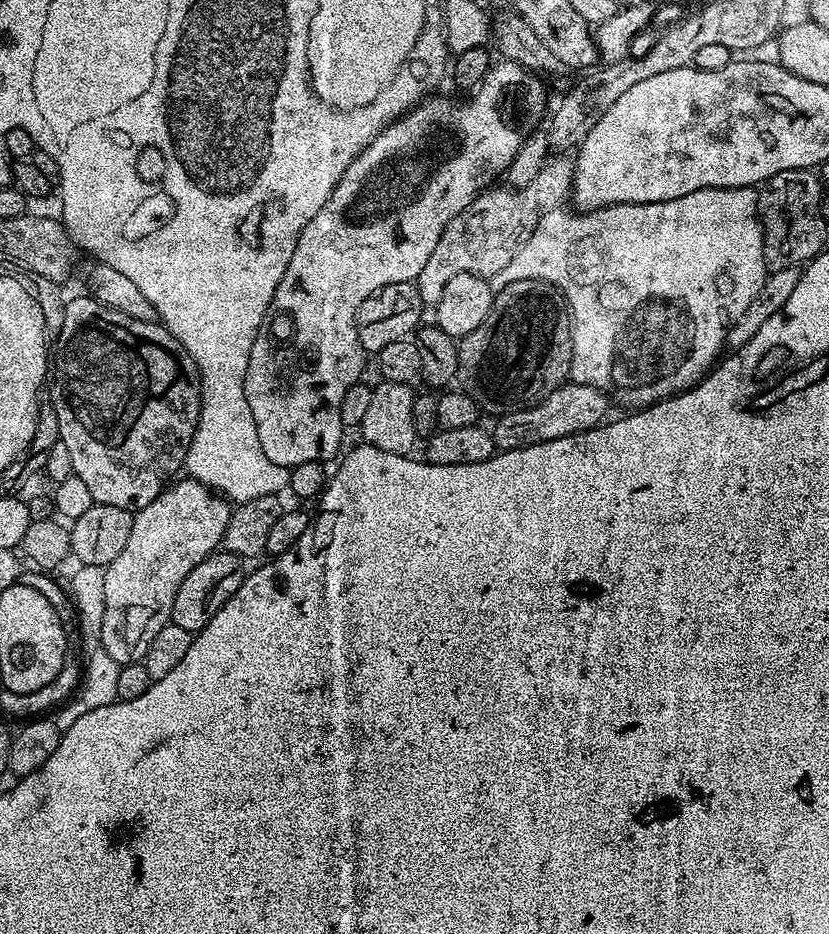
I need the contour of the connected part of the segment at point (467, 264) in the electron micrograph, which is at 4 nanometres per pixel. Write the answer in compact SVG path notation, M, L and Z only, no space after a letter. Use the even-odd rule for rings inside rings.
M556 154L526 186L485 187L474 198L474 202L470 202L470 206L466 206L466 210L455 216L446 230L442 230L438 246L434 246L426 266L422 266L422 274L418 274L414 283L425 304L436 305L438 298L442 298L442 290L446 290L446 282L450 282L450 278L455 278L457 274L490 278L498 274L498 270L506 270L506 262L518 254L526 238L530 238L534 226L542 222L551 208L559 208L569 199L572 191L572 165L573 161L567 155Z

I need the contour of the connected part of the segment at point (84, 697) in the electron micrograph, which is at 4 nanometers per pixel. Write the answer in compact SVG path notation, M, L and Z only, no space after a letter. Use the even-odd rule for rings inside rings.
M80 564L72 576L70 599L76 610L78 621L78 637L80 636L79 655L82 657L80 683L70 699L55 713L54 719L61 730L74 726L82 714L90 714L90 710L99 710L101 706L117 703L118 674L122 667L110 654L106 654L106 646L102 646L102 614L106 614L106 578L104 569L89 564Z

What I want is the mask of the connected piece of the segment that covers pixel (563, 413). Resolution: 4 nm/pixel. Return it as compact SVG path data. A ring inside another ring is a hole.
M565 382L561 388L554 390L542 402L532 408L511 412L499 417L490 431L497 449L525 448L538 442L554 442L554 438L566 438L570 434L585 432L597 428L609 419L609 393L603 388L595 388L589 384Z

